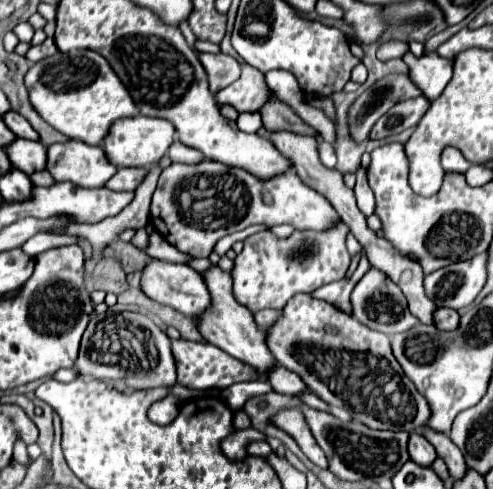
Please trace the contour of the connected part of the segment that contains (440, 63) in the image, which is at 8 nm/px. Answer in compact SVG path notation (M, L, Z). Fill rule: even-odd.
M406 52L402 60L410 66L412 82L424 92L428 100L436 100L453 75L454 61L429 52L423 58L417 58L412 52Z

